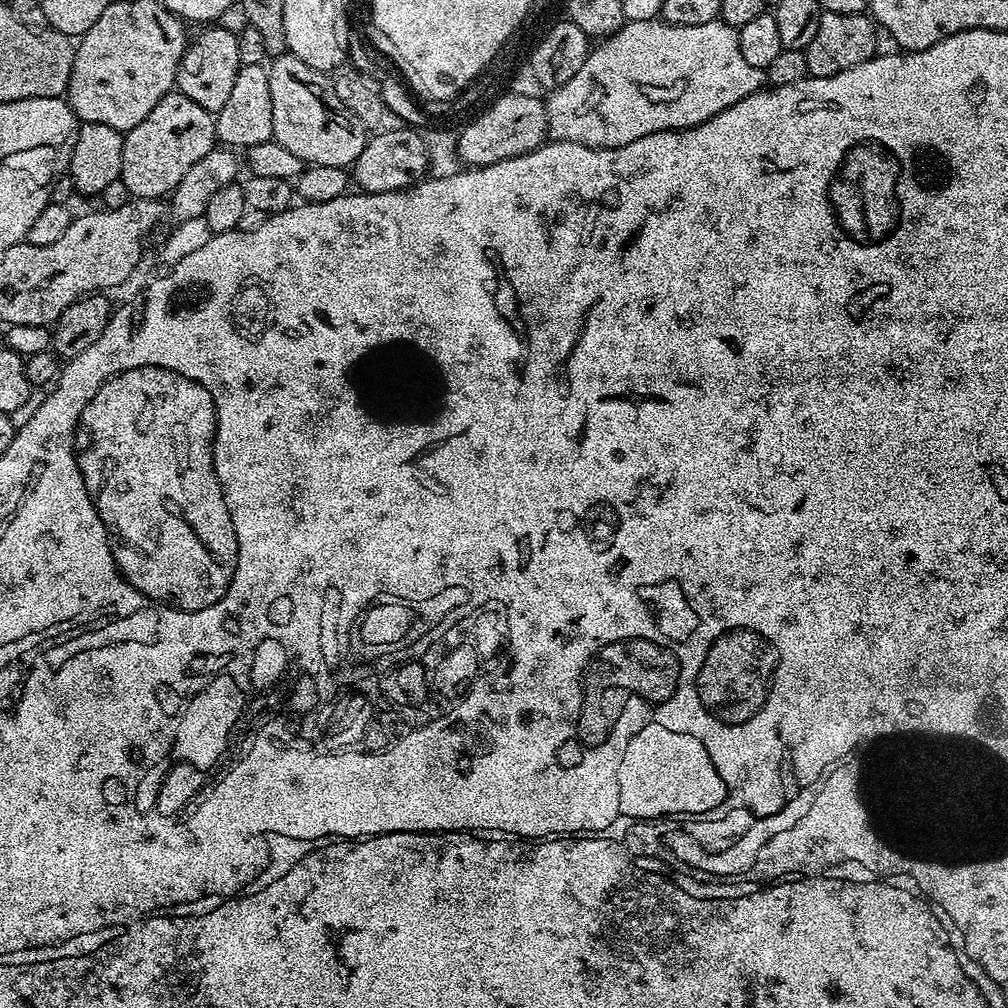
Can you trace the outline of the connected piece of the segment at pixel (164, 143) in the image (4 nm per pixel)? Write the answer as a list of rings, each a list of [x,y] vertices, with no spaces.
[[[173,90],[165,94],[162,102],[138,122],[129,132],[124,133],[124,145],[122,146],[122,170],[120,179],[124,183],[124,191],[129,197],[137,200],[160,200],[167,197],[186,178],[186,173],[192,169],[194,162],[206,158],[212,148],[217,147],[216,121],[213,113],[202,110],[198,102],[190,102],[186,94]]]

